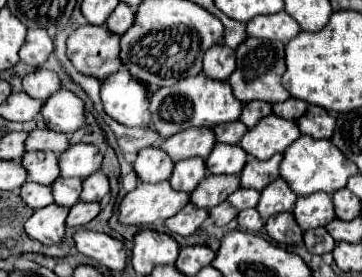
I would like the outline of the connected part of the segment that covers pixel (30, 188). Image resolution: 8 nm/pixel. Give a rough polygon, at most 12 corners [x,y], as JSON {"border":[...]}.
{"border":[[26,181],[20,189],[22,201],[40,209],[54,203],[52,189]]}

